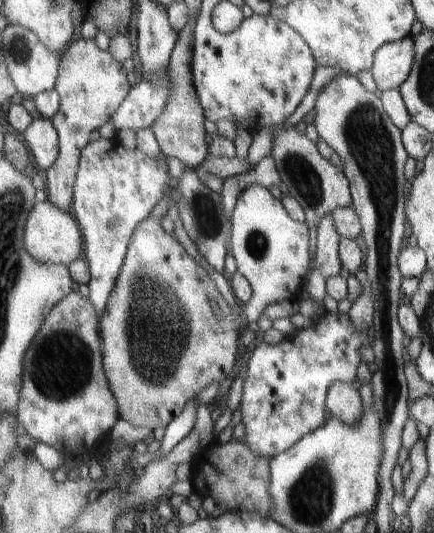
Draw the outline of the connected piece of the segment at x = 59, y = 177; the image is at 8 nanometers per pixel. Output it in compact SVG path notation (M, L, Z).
M77 38L61 57L61 73L55 87L61 97L60 111L51 119L59 133L59 158L47 169L47 192L55 206L73 215L75 185L81 165L82 152L89 145L92 133L108 123L129 97L128 73L112 52L100 49L95 38Z

